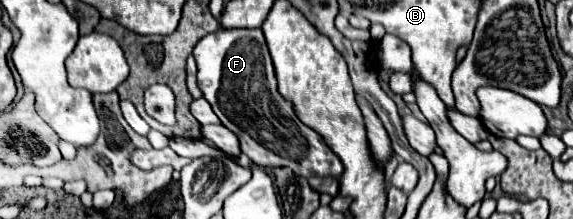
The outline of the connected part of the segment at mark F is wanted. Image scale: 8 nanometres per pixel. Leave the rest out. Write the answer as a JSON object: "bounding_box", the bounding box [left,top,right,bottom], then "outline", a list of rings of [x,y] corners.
{"bounding_box":[193,28,343,178],"outline":[[[219,28],[197,42],[193,56],[203,98],[211,104],[221,124],[237,134],[241,152],[255,164],[263,168],[287,166],[303,178],[341,176],[343,166],[339,158],[317,132],[295,118],[289,102],[277,92],[277,80],[261,28]]]}

